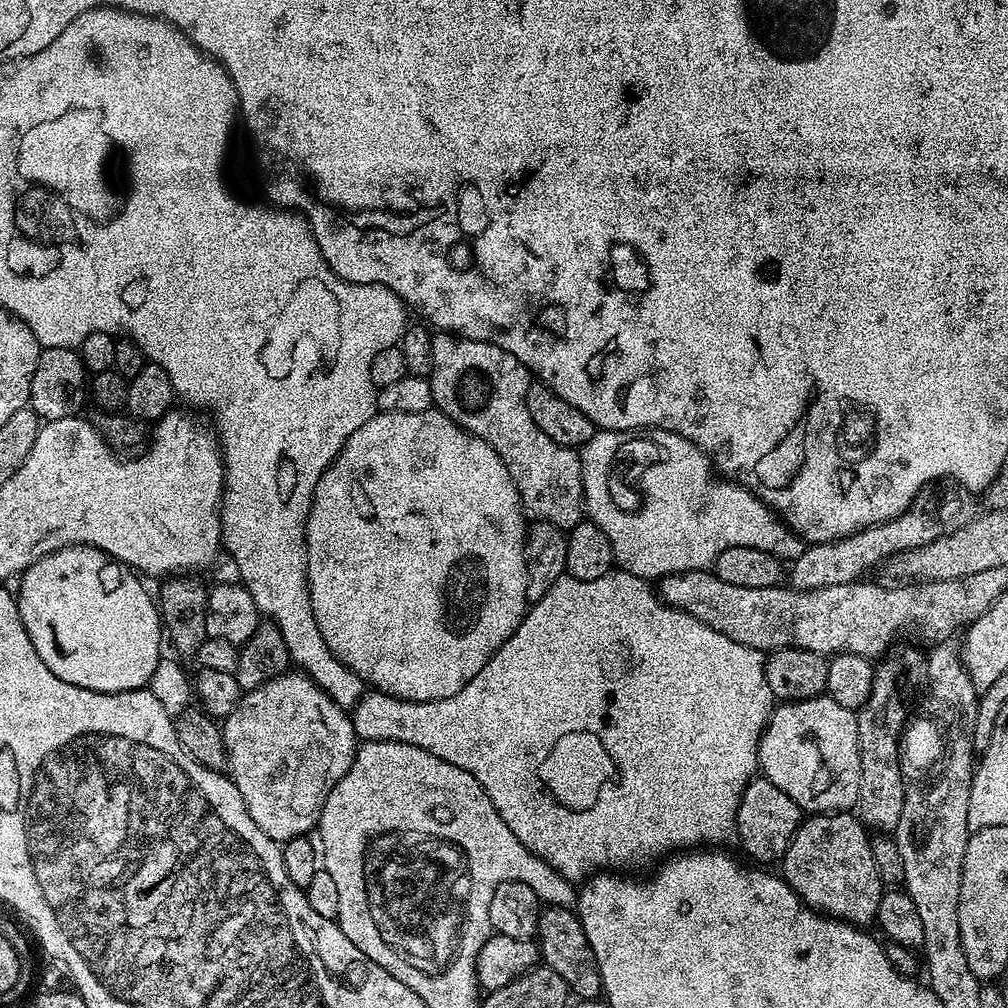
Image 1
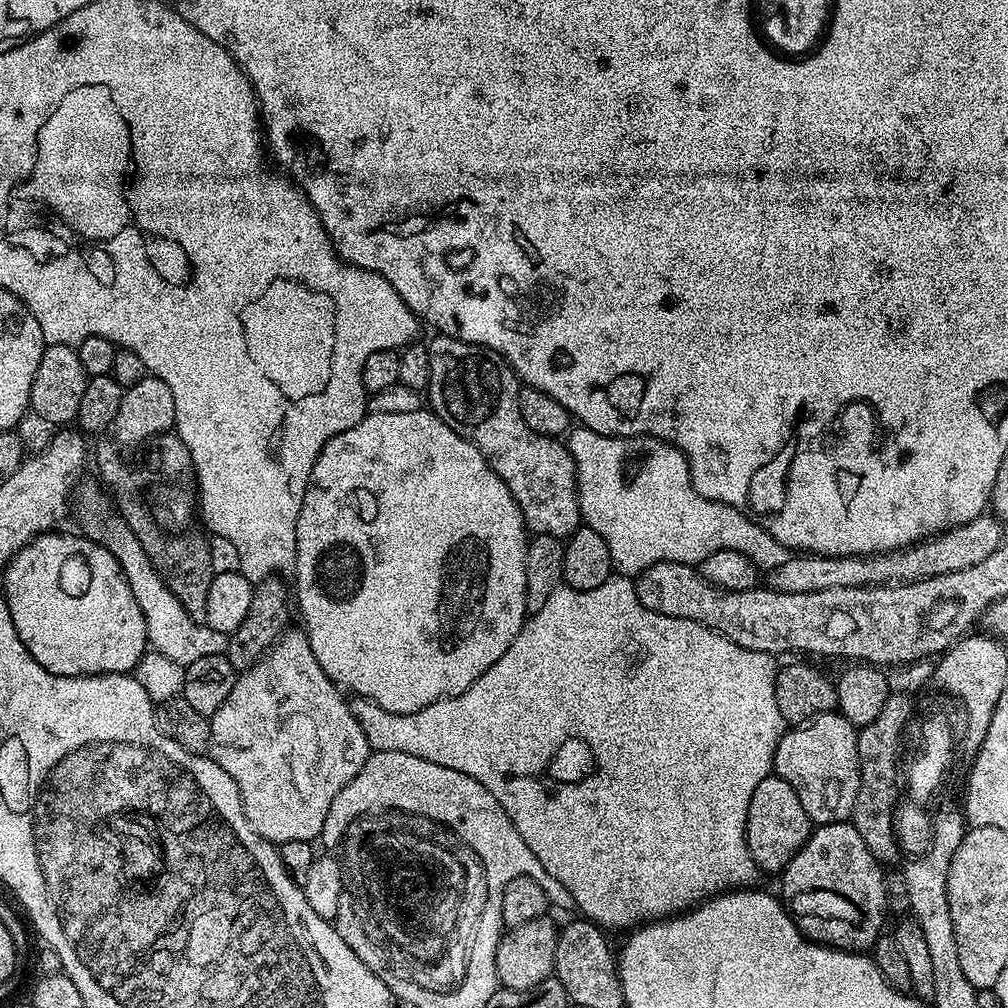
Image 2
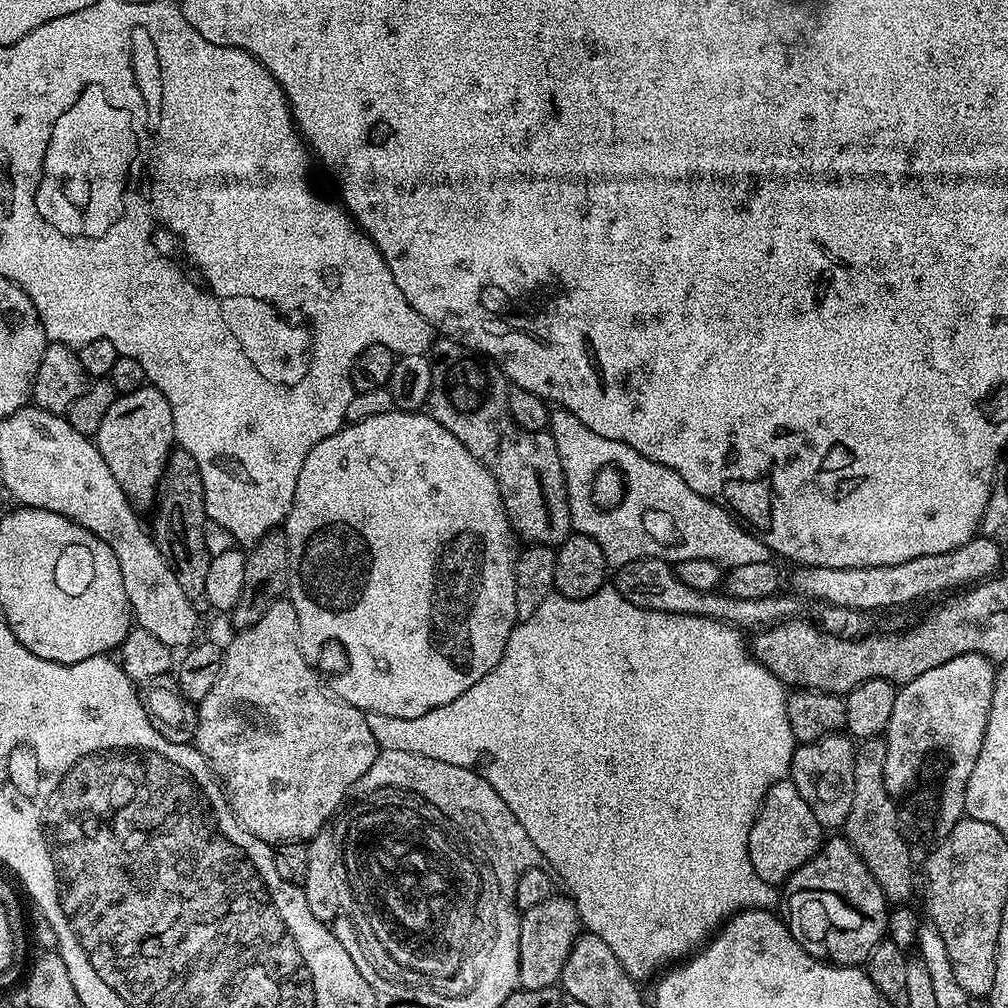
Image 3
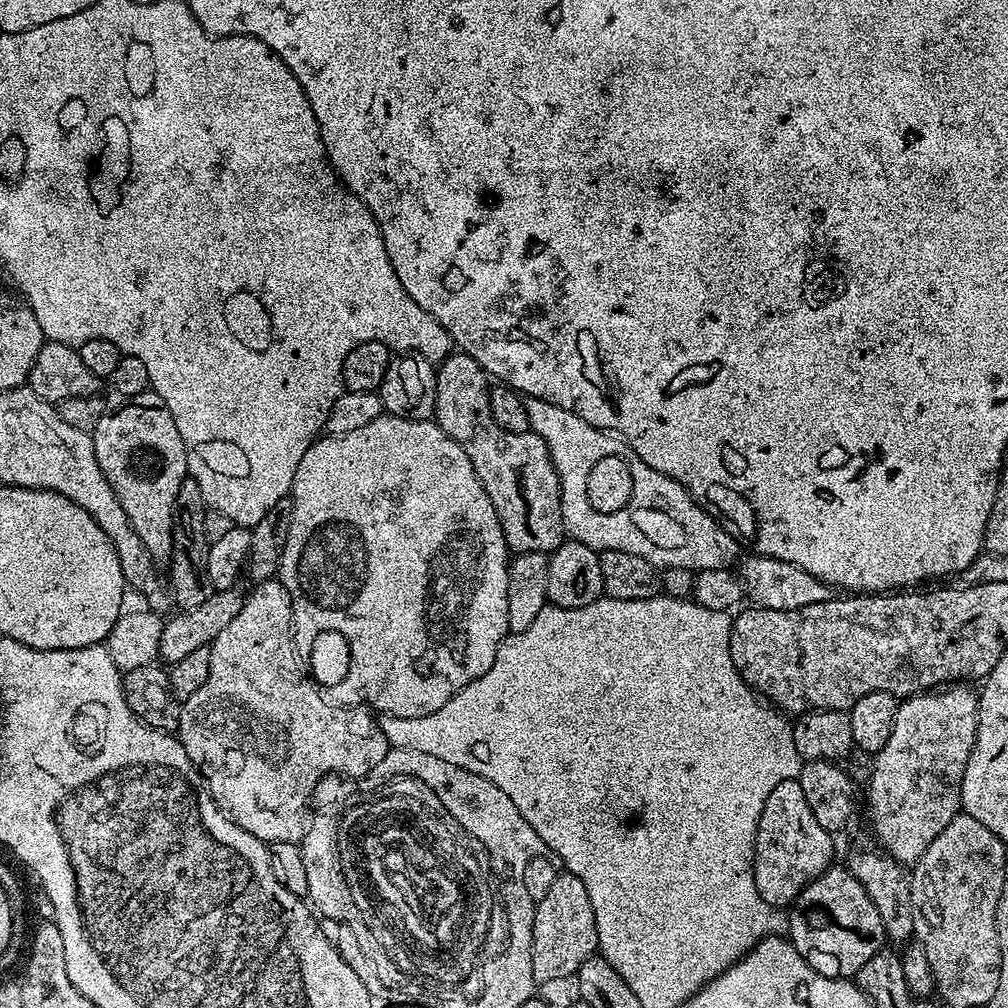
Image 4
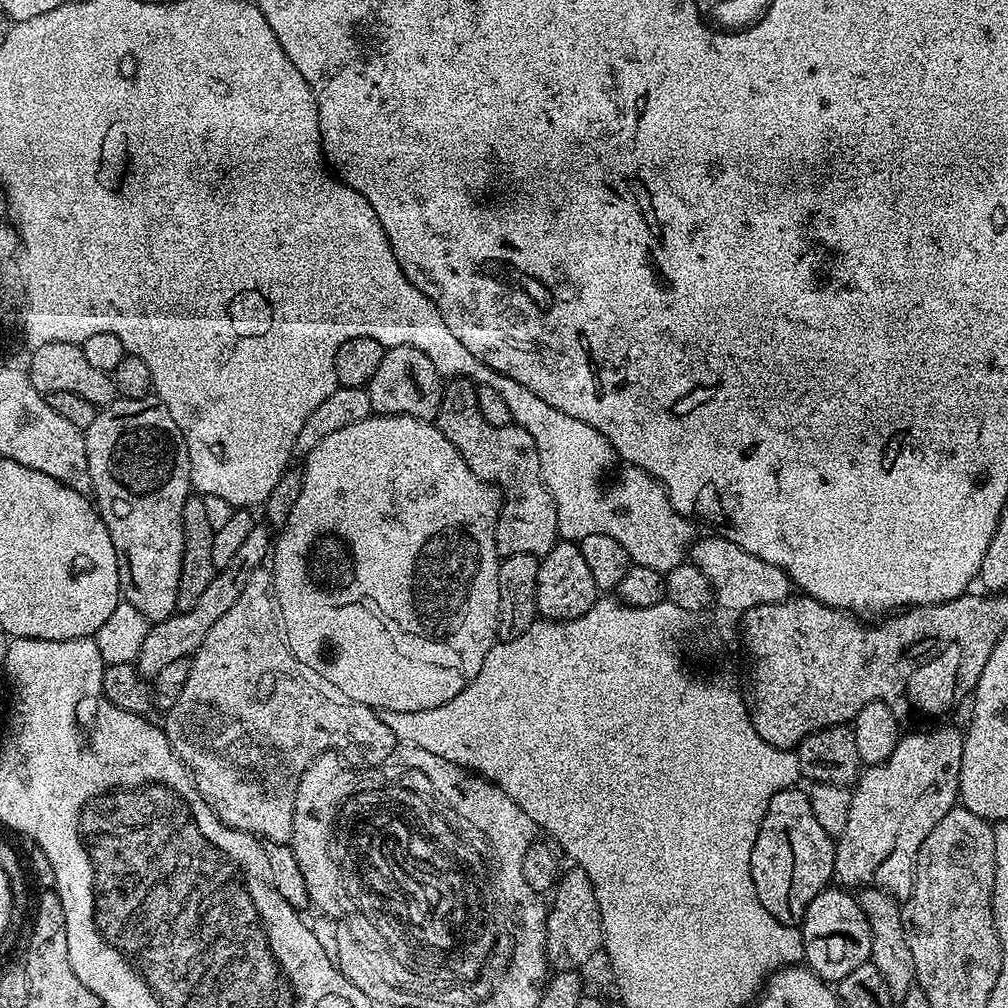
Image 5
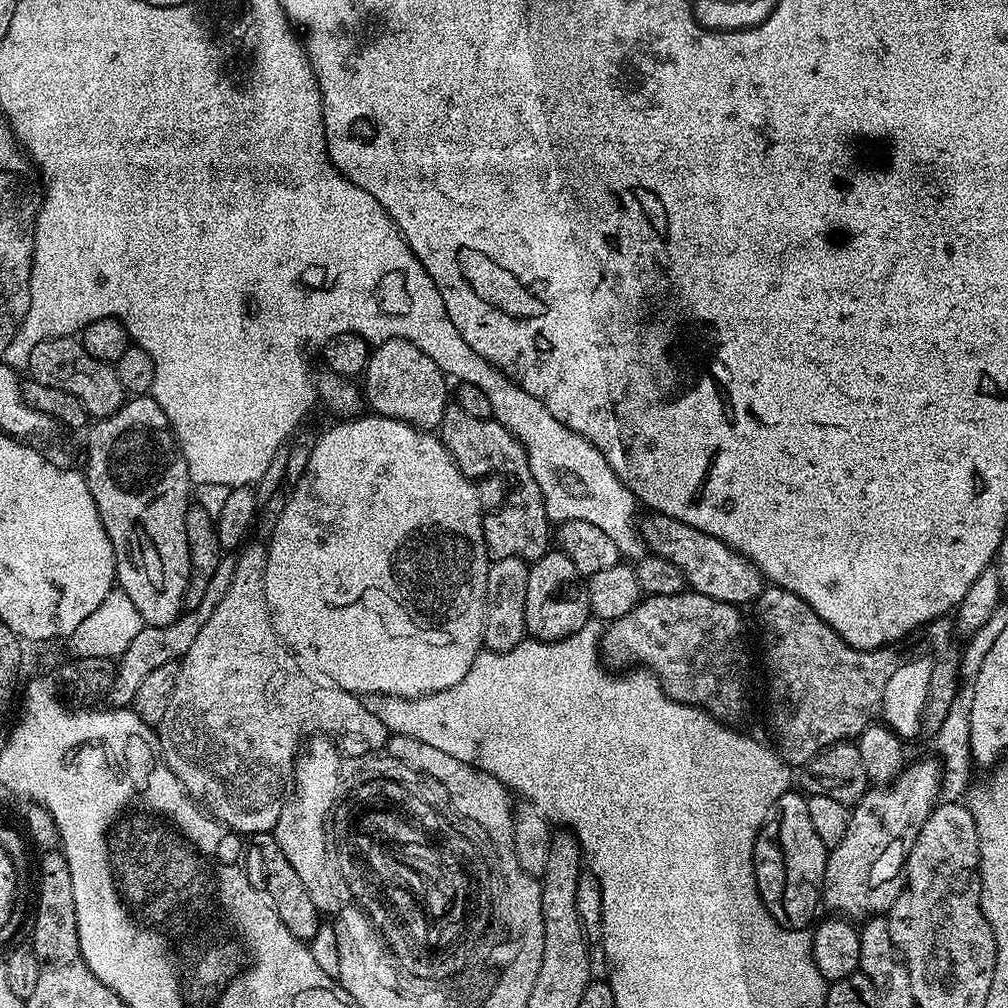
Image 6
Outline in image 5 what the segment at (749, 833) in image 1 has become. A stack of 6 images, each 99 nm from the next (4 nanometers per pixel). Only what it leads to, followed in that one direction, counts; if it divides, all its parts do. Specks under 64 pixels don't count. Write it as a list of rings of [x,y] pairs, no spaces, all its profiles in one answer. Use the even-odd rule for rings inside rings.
[[[799,787],[787,788],[774,798],[760,823],[758,838],[750,854],[750,874],[754,878],[754,890],[762,898],[762,906],[778,918],[778,922],[799,926],[804,921],[806,906],[833,879],[836,845],[833,837],[822,830],[814,810],[810,806],[808,792]]]

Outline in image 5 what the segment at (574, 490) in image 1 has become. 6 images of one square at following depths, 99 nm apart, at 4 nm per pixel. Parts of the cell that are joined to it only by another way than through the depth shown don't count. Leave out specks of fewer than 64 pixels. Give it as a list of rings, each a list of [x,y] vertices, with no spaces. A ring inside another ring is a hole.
[[[452,378],[445,383],[440,412],[436,415],[434,423],[446,438],[450,438],[450,442],[456,447],[458,454],[462,454],[466,466],[470,466],[472,473],[483,478],[487,484],[495,486],[502,493],[500,516],[496,520],[496,550],[501,557],[510,554],[530,554],[543,558],[546,554],[550,554],[550,550],[558,542],[560,523],[554,498],[540,476],[540,455],[534,446],[534,438],[530,438],[526,430],[512,424],[490,426],[490,422],[482,418],[476,405],[476,385],[471,380],[463,378]]]

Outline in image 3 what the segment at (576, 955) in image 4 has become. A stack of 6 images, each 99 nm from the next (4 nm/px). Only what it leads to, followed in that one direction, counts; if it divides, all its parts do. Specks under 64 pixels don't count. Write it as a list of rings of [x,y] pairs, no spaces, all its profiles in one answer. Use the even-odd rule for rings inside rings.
[[[553,894],[546,902],[538,902],[538,906],[523,909],[518,934],[519,987],[523,990],[553,987],[559,981],[562,966],[566,966],[566,958],[570,958],[570,950],[576,945],[581,932],[576,901],[567,895]]]

